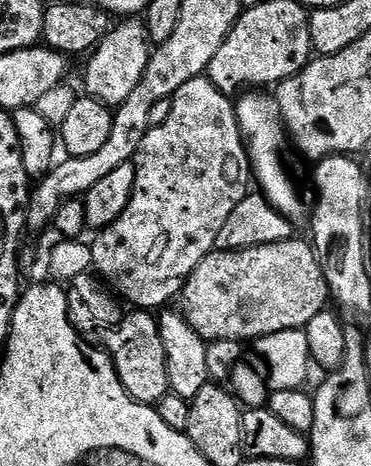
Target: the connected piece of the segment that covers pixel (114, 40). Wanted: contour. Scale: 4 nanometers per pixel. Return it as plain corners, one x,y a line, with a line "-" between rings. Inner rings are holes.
127,18
112,27
96,48
86,57
87,69
83,72
83,88
92,100
100,100
114,110
137,90
137,82
145,74
153,48
147,38
144,21
139,18

